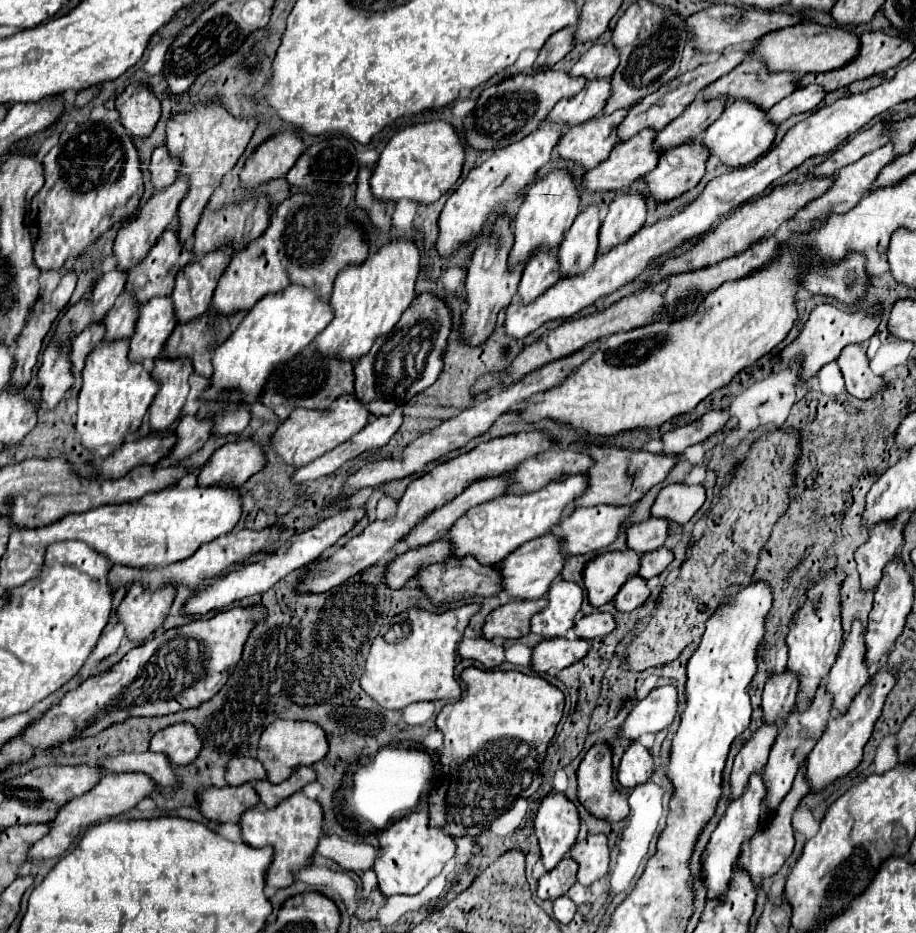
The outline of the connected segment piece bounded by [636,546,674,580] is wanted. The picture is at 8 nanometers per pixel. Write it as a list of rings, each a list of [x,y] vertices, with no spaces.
[[[662,546],[660,550],[654,550],[652,554],[642,554],[640,556],[640,570],[636,574],[640,578],[648,580],[648,578],[664,572],[672,560],[674,560],[674,554],[666,546]]]

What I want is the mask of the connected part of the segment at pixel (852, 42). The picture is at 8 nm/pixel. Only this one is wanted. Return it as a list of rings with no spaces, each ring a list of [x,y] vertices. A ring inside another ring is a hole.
[[[798,24],[784,30],[776,30],[760,38],[760,42],[754,46],[752,56],[760,56],[766,60],[770,72],[798,72],[798,74],[810,74],[810,72],[832,72],[840,66],[846,66],[856,58],[860,52],[860,36],[846,32],[838,26],[820,26],[820,24]]]

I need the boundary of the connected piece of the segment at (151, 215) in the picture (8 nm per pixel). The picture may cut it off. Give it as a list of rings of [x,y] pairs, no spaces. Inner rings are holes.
[[[178,176],[174,184],[166,186],[160,192],[154,192],[154,196],[140,208],[136,218],[130,218],[122,224],[122,228],[116,236],[116,242],[114,242],[114,254],[118,258],[118,268],[120,270],[132,270],[132,266],[136,266],[136,262],[140,262],[148,254],[148,250],[156,244],[160,234],[166,230],[166,226],[178,214],[178,206],[180,206],[186,192],[188,192],[188,178]]]

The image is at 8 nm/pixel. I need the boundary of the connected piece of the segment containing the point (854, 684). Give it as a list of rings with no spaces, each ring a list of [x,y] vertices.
[[[856,618],[852,622],[848,636],[844,636],[836,662],[826,678],[826,686],[834,696],[834,716],[840,716],[846,710],[846,706],[870,678],[864,654],[866,654],[864,626]]]

